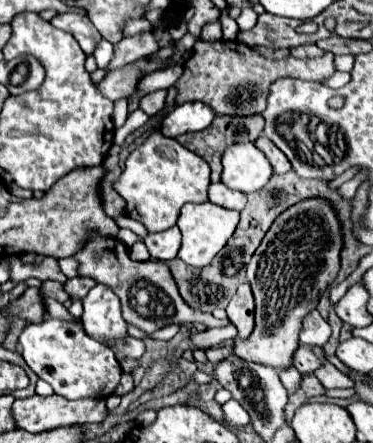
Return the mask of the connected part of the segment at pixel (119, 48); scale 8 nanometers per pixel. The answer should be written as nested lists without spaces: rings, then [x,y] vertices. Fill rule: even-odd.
[[[145,32],[145,34],[137,34],[131,38],[123,38],[115,44],[113,50],[113,62],[109,64],[109,70],[119,68],[119,66],[127,66],[139,58],[151,55],[157,50],[157,42],[153,32]]]

